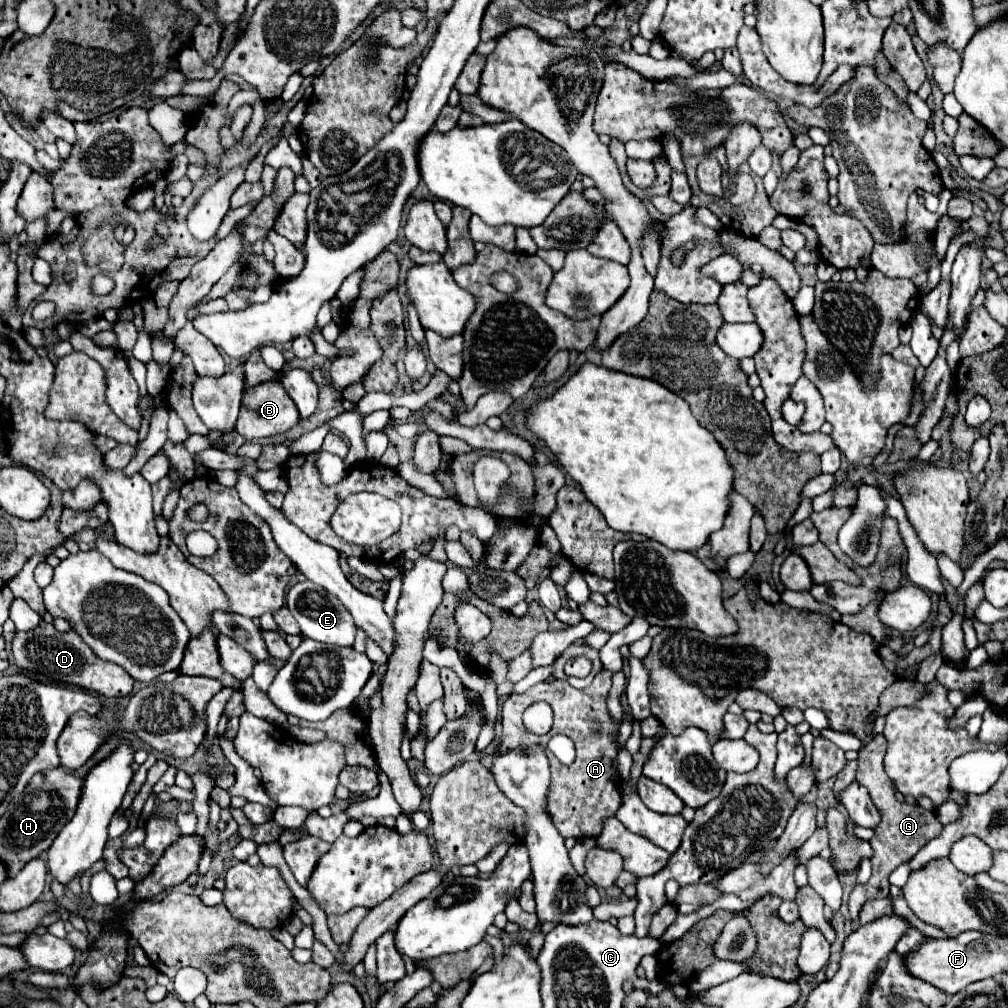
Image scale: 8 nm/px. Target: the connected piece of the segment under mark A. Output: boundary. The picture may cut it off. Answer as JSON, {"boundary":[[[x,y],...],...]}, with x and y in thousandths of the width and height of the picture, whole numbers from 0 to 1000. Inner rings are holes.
{"boundary":[[[596,663],[596,667],[588,673],[586,681],[572,685],[564,681],[561,675],[549,675],[549,677],[535,677],[529,683],[525,683],[519,688],[507,688],[499,696],[499,734],[495,740],[491,740],[489,746],[477,748],[477,758],[487,762],[489,752],[493,748],[501,748],[501,744],[513,744],[527,738],[539,738],[551,730],[551,728],[563,728],[572,742],[572,752],[566,760],[557,758],[551,750],[545,748],[545,760],[547,760],[547,780],[543,786],[543,804],[545,812],[555,823],[559,831],[592,831],[596,827],[596,815],[604,810],[610,810],[610,804],[616,798],[614,778],[614,756],[612,756],[612,718],[606,712],[602,704],[602,690],[606,685],[606,667],[602,663]],[[541,694],[551,708],[549,720],[543,728],[533,730],[525,724],[521,724],[517,708],[521,702],[525,702],[529,696]],[[592,720],[592,724],[588,724]]]}

